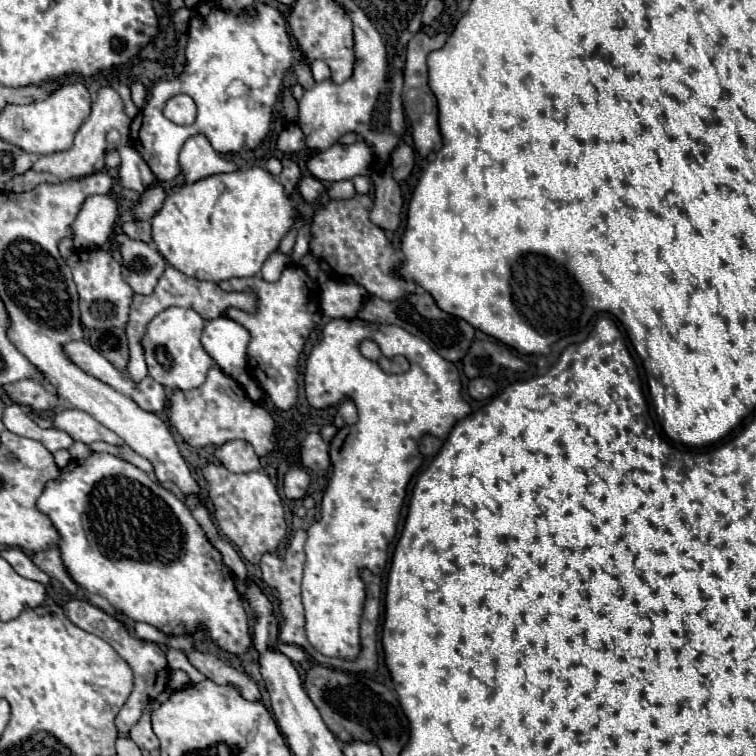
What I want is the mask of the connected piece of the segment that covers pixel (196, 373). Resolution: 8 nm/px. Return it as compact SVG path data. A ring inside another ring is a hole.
M168 308L164 312L160 312L150 324L148 330L142 338L142 346L146 352L146 364L148 364L148 374L160 382L166 388L180 388L180 390L194 390L200 388L206 380L208 370L214 366L214 360L210 358L210 354L202 348L200 336L202 336L202 328L204 328L204 320L198 312L188 310L188 308Z

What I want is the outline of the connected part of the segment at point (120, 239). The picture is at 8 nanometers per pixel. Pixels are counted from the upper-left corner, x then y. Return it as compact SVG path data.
M124 232L116 234L116 246L122 254L122 278L136 294L150 294L164 272L164 258L146 242L132 240Z

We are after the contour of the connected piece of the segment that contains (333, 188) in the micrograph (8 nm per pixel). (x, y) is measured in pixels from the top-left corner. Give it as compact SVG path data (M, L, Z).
M340 180L328 186L326 190L326 200L348 200L356 194L352 180Z

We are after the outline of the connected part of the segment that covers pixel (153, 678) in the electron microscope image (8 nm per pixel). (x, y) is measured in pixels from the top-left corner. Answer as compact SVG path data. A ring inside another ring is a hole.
M70 600L64 604L64 614L68 616L70 622L74 622L78 628L92 632L96 636L100 636L102 640L106 640L134 670L134 690L130 694L130 698L126 700L126 704L122 706L122 710L116 716L116 726L120 736L126 736L130 732L130 728L140 720L142 710L166 688L168 684L168 676L170 676L170 668L168 668L168 660L166 660L166 652L160 644L156 642L146 642L146 640L138 640L134 638L126 626L122 622L118 622L116 618L108 616L106 612L102 612L100 608L92 606L86 600Z

